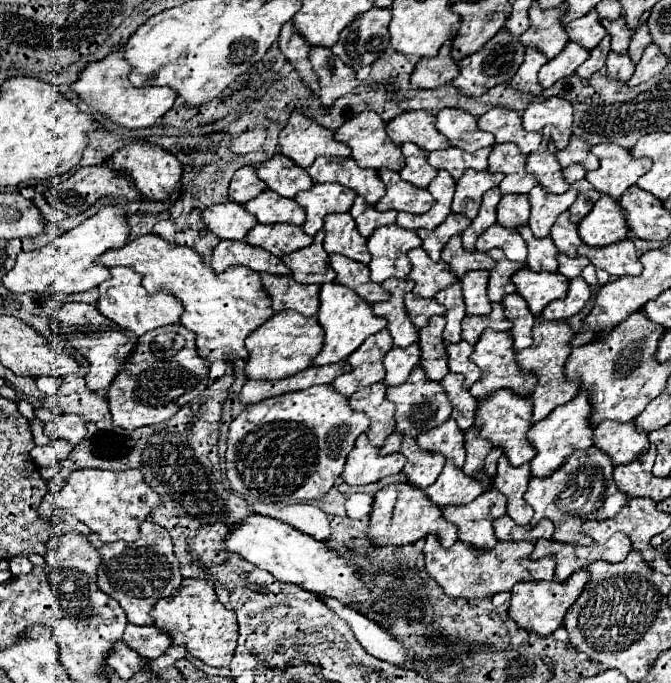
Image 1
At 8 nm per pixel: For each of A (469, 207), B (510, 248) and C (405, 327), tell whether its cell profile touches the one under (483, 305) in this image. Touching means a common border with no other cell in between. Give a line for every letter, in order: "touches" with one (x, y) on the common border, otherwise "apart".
A: apart
B: apart
C: apart

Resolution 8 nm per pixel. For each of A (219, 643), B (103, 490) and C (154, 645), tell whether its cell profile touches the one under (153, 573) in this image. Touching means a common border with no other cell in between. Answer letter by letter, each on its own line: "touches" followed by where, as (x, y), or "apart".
A: touches (150, 613)
B: touches (121, 539)
C: touches (140, 625)

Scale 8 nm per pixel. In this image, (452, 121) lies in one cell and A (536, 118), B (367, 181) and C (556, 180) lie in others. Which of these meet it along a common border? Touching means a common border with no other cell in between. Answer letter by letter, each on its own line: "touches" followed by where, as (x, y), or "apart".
A: apart
B: apart
C: apart

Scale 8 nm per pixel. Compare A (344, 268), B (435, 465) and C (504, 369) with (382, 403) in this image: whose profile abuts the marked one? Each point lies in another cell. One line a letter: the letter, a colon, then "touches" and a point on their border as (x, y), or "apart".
A: apart
B: touches (386, 438)
C: apart

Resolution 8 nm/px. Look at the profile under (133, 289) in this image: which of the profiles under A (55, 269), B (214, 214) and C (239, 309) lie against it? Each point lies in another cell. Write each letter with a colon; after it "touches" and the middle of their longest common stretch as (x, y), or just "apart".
A: touches (106, 279)
B: apart
C: touches (154, 290)

